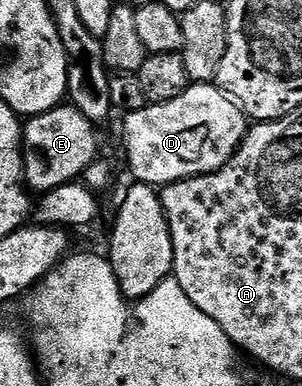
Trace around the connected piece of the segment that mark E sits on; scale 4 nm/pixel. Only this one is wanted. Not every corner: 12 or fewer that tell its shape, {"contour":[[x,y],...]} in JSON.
{"contour":[[72,106],[23,124],[26,185],[84,177],[98,125]]}

